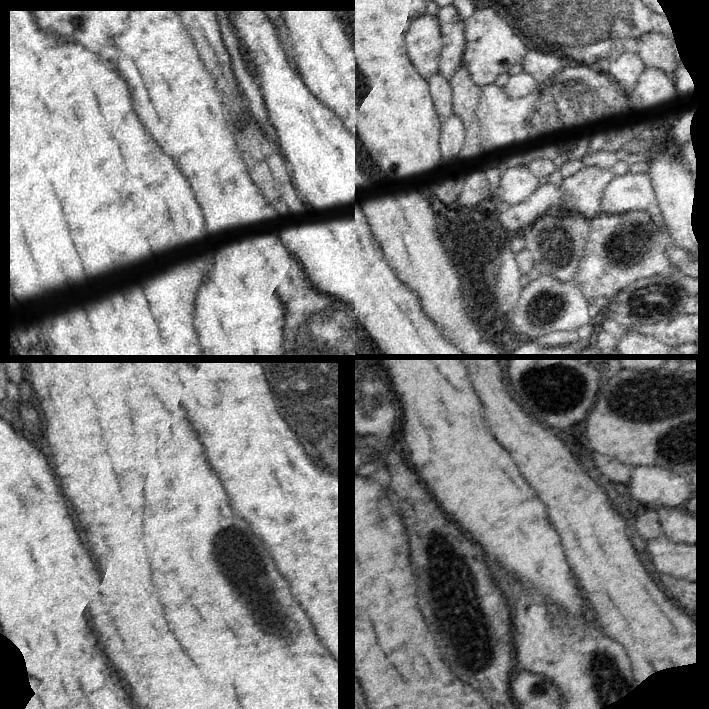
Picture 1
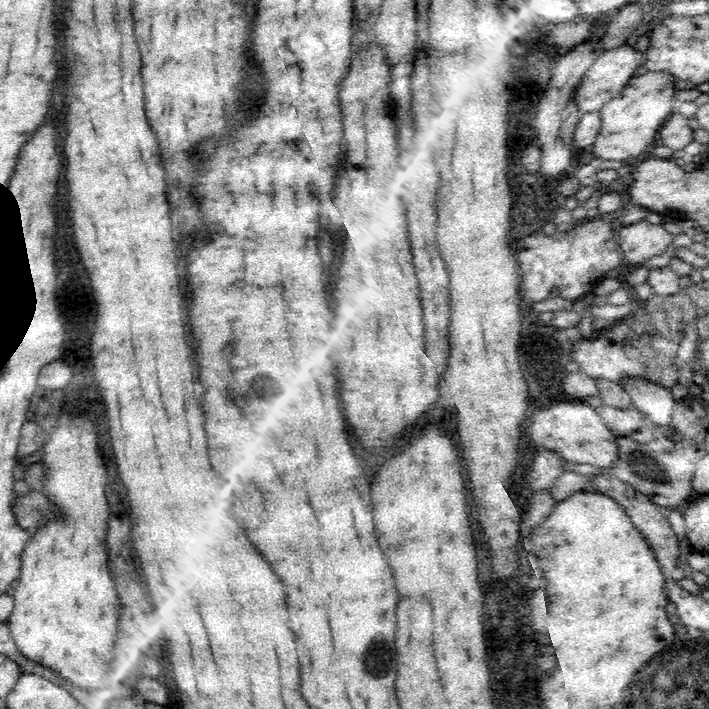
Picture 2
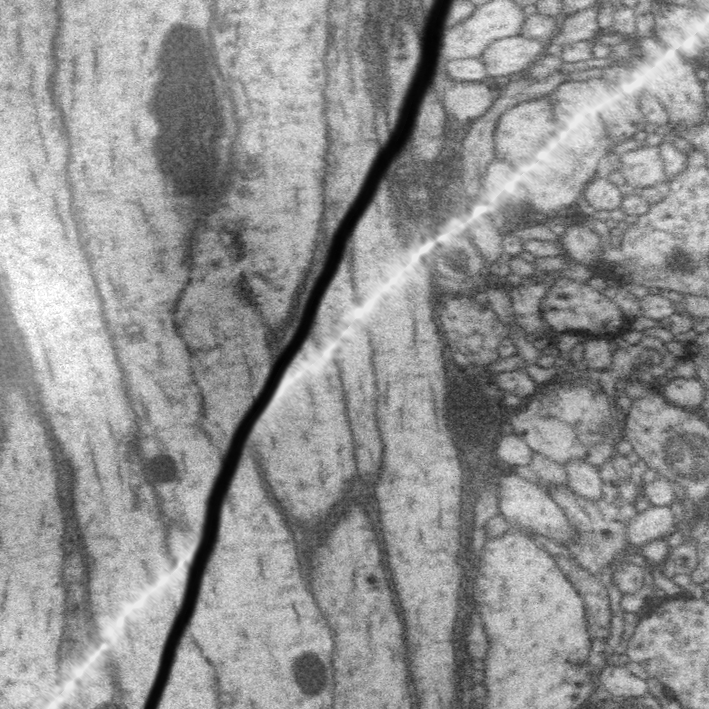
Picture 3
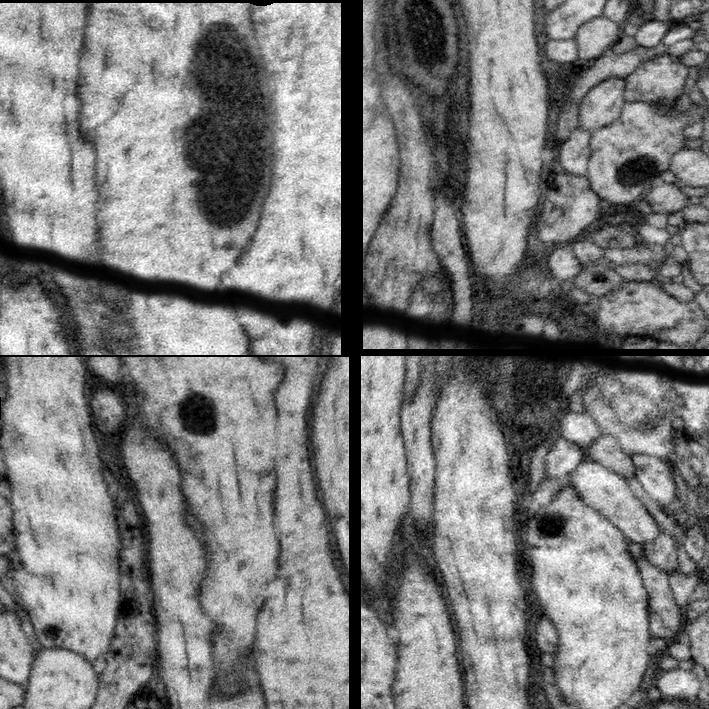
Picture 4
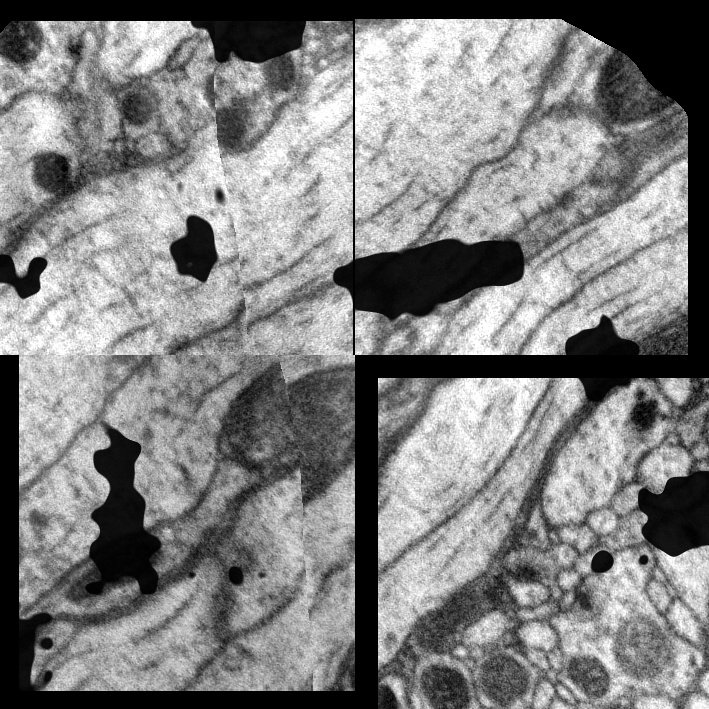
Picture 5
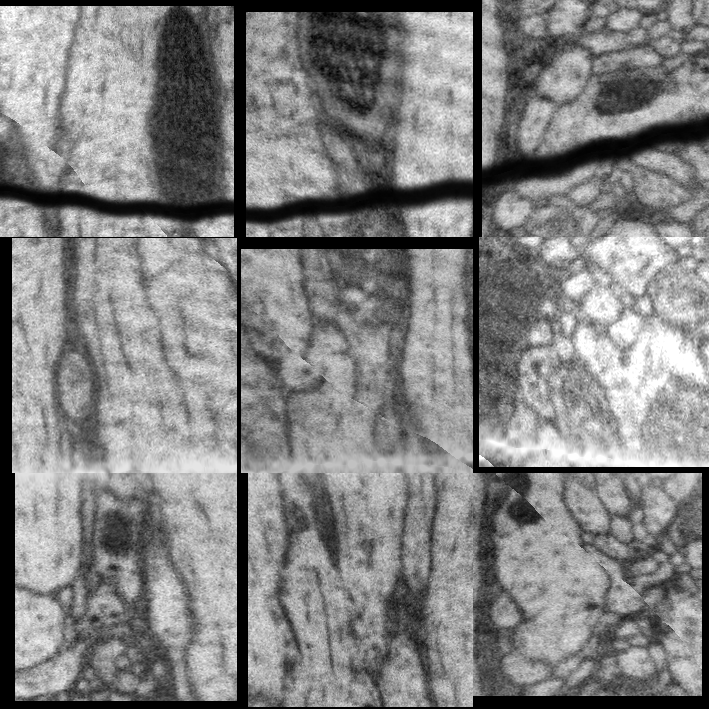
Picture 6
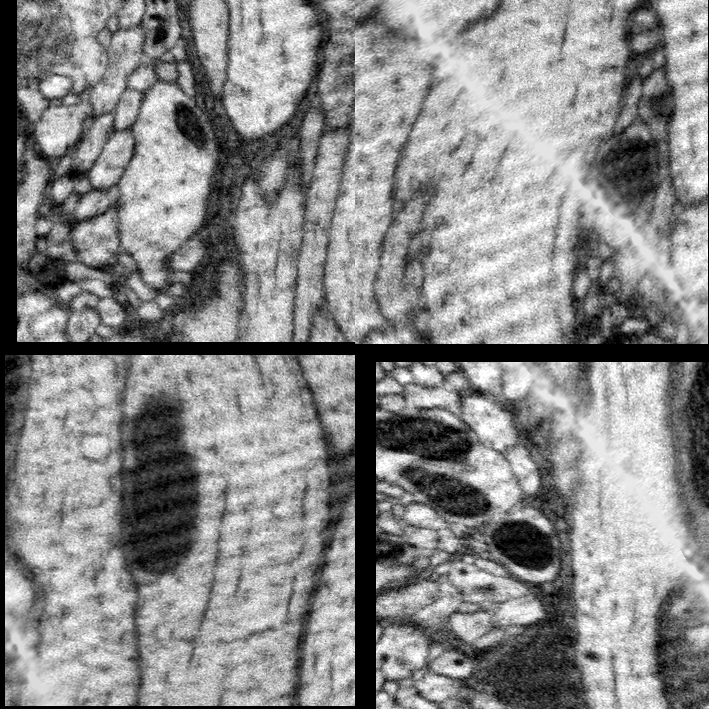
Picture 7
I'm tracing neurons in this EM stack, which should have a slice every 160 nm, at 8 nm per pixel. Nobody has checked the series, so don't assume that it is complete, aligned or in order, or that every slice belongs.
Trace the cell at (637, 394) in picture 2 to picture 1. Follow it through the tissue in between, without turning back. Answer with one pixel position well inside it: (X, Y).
(452, 26)

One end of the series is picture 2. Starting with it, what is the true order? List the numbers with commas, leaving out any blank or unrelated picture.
2, 3, 4, 6, 7, 1, 5

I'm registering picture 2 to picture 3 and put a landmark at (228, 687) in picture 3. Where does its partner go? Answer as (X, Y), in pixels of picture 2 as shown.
(306, 669)

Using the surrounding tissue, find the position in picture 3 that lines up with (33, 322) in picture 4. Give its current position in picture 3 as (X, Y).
(17, 380)

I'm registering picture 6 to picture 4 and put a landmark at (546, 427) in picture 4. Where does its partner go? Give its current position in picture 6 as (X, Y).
(502, 418)

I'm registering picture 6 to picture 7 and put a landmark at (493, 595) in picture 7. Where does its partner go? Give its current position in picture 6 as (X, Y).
(554, 201)

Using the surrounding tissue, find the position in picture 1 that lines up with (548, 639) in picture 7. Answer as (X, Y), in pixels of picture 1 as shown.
(466, 302)

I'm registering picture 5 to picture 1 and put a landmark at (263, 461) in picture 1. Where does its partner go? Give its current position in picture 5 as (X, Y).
(200, 369)

